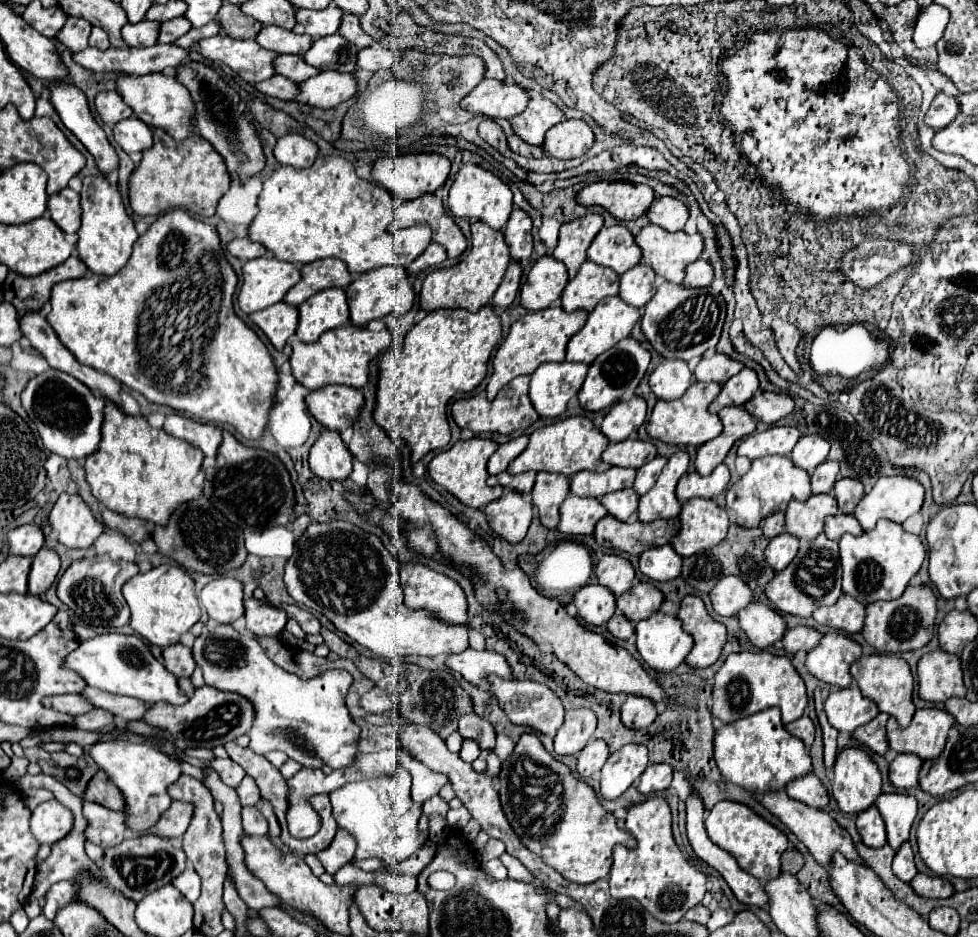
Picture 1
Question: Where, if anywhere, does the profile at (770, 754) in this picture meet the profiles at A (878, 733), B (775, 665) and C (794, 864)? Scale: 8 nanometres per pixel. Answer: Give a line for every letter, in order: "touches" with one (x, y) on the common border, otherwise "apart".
A: apart
B: touches (757, 712)
C: apart

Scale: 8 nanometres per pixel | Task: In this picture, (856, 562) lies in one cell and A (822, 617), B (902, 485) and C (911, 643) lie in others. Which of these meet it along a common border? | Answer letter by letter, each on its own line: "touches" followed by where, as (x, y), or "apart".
A: touches (854, 598)
B: touches (885, 519)
C: touches (888, 600)

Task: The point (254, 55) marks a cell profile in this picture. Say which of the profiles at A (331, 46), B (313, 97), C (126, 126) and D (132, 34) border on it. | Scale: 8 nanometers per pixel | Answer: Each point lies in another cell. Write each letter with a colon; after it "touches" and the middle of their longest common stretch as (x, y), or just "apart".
A: apart
B: apart
C: apart
D: apart

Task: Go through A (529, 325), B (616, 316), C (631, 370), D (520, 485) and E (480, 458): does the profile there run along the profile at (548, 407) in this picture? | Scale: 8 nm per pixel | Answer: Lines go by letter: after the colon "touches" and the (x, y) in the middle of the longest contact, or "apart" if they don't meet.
A: touches (546, 362)
B: touches (576, 362)
C: touches (584, 380)
D: apart
E: apart

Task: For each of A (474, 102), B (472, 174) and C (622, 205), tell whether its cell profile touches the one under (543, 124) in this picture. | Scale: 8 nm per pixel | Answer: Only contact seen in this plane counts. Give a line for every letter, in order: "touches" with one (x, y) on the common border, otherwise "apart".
A: touches (520, 112)
B: apart
C: apart

